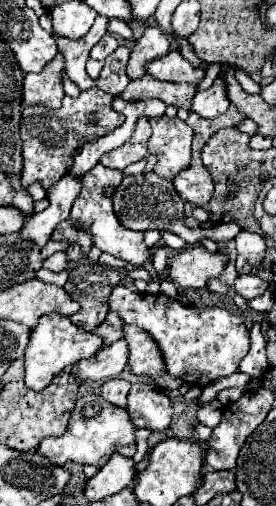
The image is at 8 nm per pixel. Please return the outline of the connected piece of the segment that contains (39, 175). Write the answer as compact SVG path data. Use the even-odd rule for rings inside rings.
M90 88L80 92L78 98L70 98L64 96L62 100L62 108L50 112L46 108L38 108L38 106L30 106L24 108L22 112L22 124L20 124L20 132L22 132L22 142L24 142L24 170L22 170L22 184L30 186L34 182L42 182L44 188L50 188L52 184L56 184L64 174L70 172L72 160L76 156L78 150L82 150L82 146L94 142L100 136L106 136L108 132L112 132L114 128L118 128L124 122L124 116L114 112L110 102L112 102L112 94L106 94L98 88ZM90 112L96 114L104 114L98 118L98 124L88 126L86 118Z

